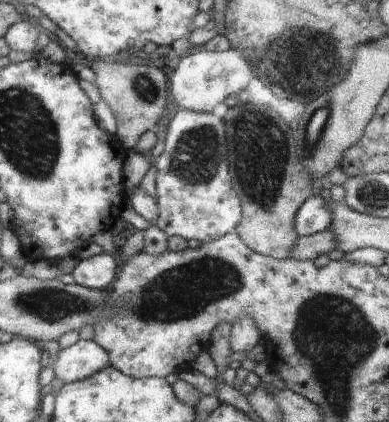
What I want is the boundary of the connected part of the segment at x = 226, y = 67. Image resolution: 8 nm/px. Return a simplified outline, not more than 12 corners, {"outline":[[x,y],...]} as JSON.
{"outline":[[203,47],[171,66],[178,107],[212,113],[254,78],[238,49]]}

